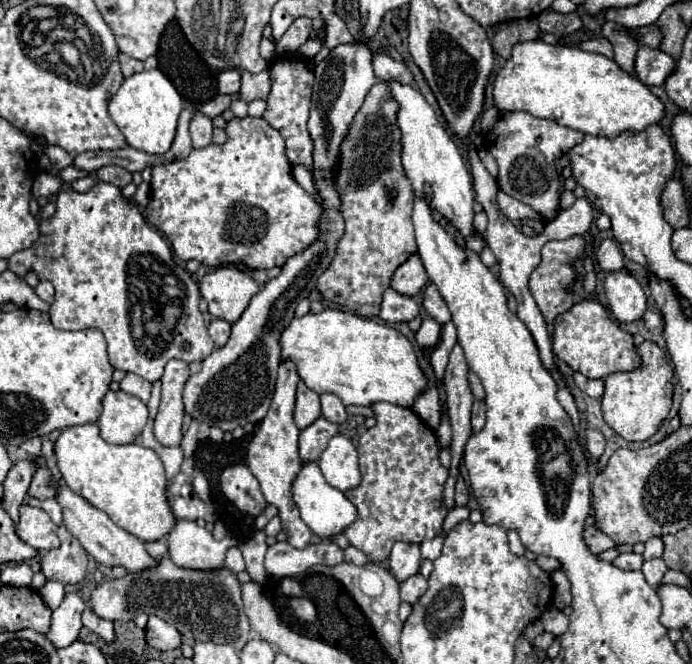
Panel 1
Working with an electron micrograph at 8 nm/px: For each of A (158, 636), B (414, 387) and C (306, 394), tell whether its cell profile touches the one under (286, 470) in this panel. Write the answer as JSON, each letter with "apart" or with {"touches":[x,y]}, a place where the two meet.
{"A":"apart","B":{"touches":[295,364]},"C":{"touches":[294,406]}}

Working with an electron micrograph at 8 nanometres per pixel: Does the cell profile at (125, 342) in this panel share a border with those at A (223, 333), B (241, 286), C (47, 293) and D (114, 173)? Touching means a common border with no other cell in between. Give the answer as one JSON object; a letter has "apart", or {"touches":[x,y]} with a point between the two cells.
{"A":{"touches":[209,334]},"B":{"touches":[199,290]},"C":{"touches":[53,288]},"D":{"touches":[111,184]}}

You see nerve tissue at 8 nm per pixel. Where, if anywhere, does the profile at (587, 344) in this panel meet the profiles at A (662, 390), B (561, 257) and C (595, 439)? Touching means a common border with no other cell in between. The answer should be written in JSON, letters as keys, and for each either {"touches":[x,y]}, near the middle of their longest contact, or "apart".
{"A":{"touches":[628,370]},"B":{"touches":[563,312]},"C":"apart"}

